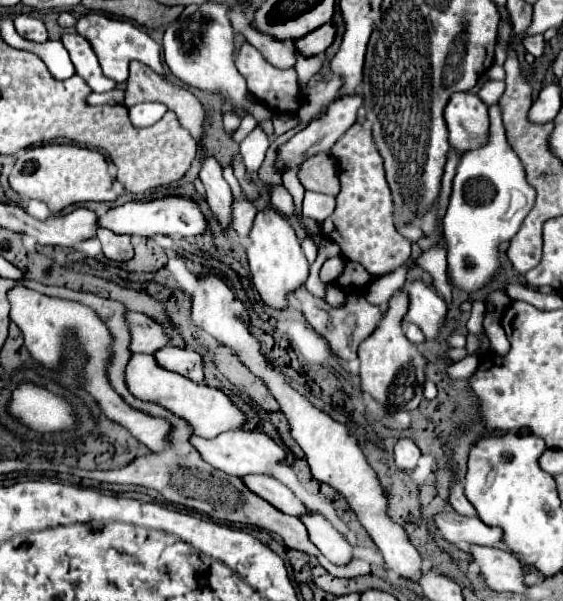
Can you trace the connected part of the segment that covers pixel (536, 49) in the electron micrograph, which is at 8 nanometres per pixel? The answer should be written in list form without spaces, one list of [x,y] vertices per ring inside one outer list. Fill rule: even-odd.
[[[528,35],[528,37],[524,37],[524,47],[528,53],[532,53],[538,59],[544,53],[544,37],[542,35]]]

